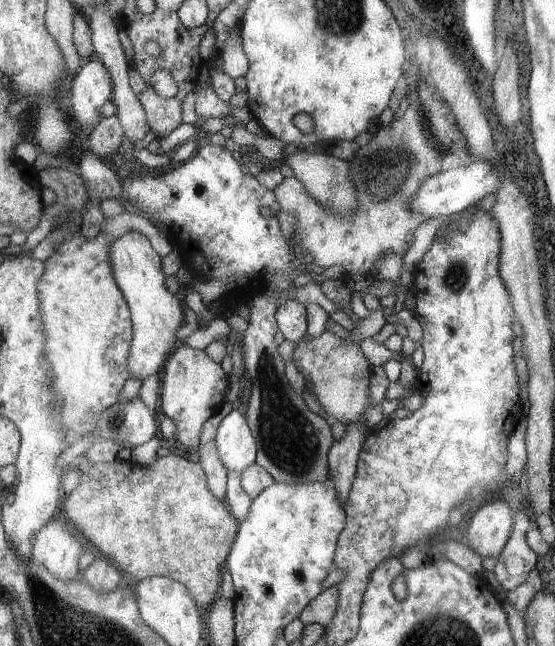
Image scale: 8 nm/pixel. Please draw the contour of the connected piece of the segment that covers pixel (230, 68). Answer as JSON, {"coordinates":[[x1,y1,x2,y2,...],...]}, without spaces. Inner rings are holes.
{"coordinates":[[235,24,229,30,229,38,225,42,223,55,223,70,232,80,246,77,249,72,249,58,245,54,245,48,241,39,241,28]]}

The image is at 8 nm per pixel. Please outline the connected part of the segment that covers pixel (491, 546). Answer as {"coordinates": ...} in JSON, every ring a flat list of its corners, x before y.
{"coordinates":[[498,497,475,511,464,542,480,558,497,559,511,539,513,510,505,498]]}

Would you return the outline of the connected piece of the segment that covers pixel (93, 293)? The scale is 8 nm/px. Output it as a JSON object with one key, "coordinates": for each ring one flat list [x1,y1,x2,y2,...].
{"coordinates":[[81,226,79,230,71,230,71,235,61,246,57,246,55,254,51,258,47,258,45,262,45,274,37,286,39,290,39,303,41,310,41,316,43,316,43,328,45,328,45,336,47,336,47,358,53,366,53,374,55,374,55,382,53,382,53,388,61,394,65,406,63,406,63,428,69,432,69,444,73,445,77,440,89,436,95,428,103,412,107,408,111,408,113,404,118,403,119,398,121,398,121,390,125,387,125,384,129,381,129,358,131,358,131,348,133,341,133,322,132,322,132,312,128,306,128,302,125,299,124,293,121,292,117,280,115,280,115,275,113,274,113,268,111,268,111,260,109,260,109,248,111,248,111,242,113,239,109,234,102,232,99,236,87,240,83,234,81,234]]}

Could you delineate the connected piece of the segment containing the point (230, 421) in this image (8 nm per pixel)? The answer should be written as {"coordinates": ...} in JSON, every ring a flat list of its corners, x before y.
{"coordinates":[[234,409,219,426,217,450,227,472,245,472,257,461,259,445,256,436,249,428,247,415]]}

